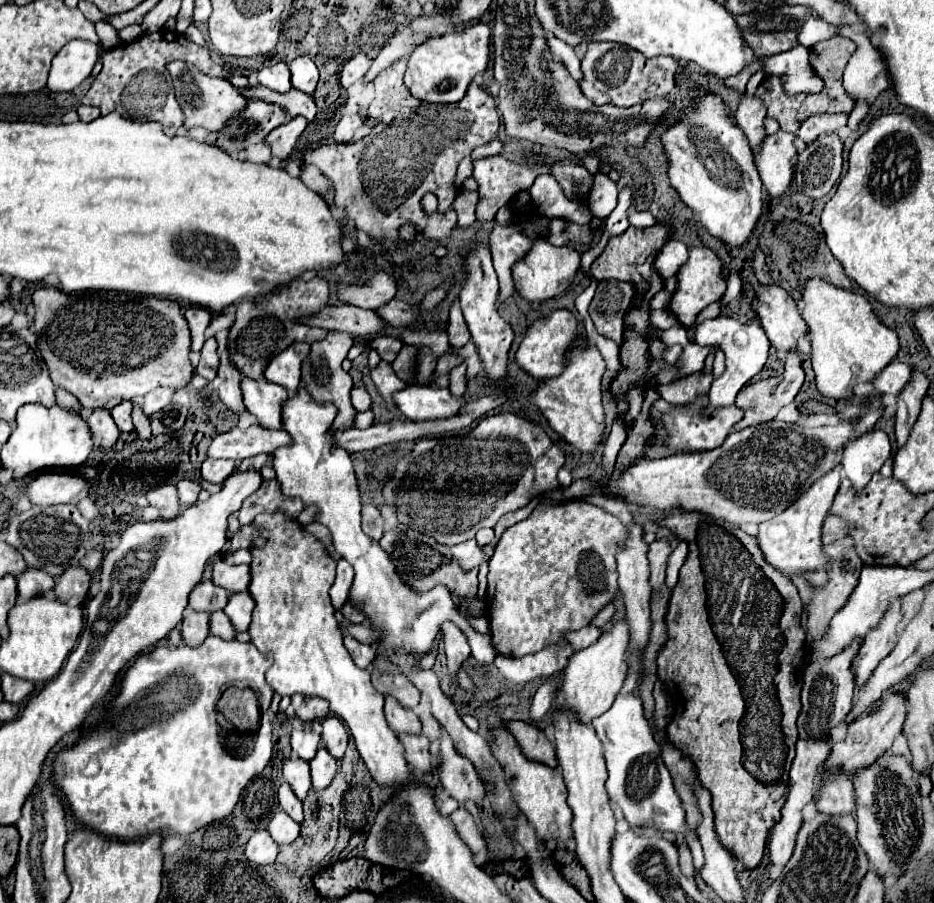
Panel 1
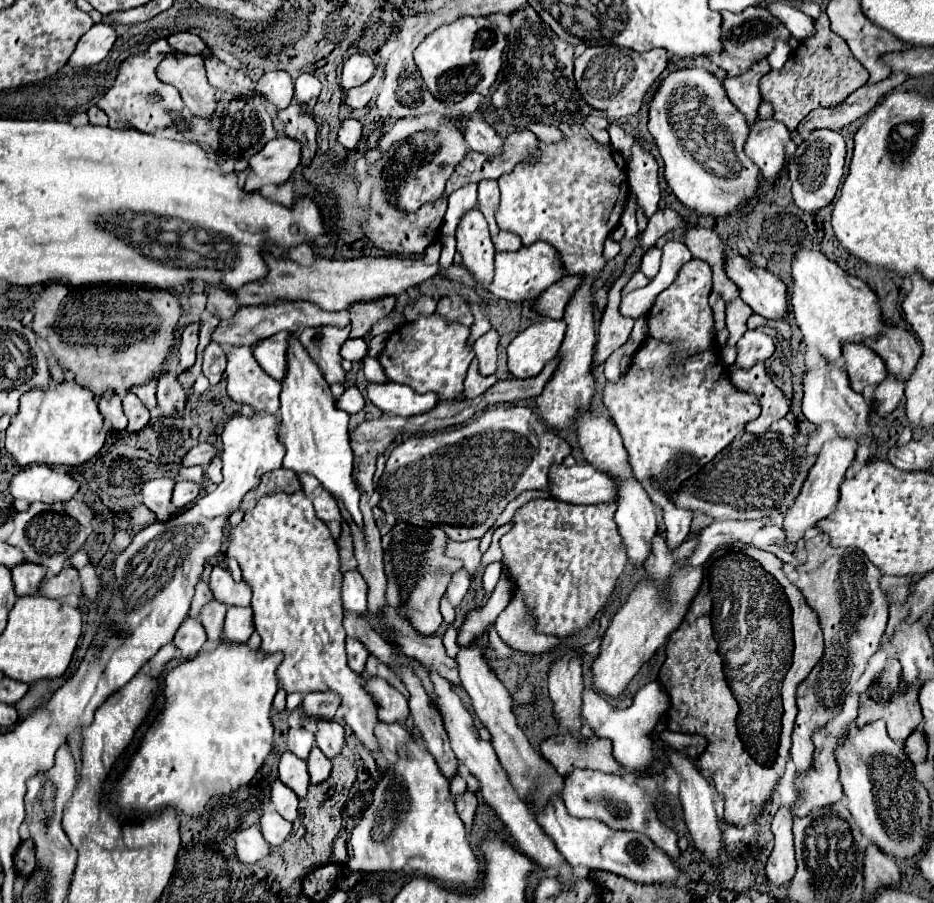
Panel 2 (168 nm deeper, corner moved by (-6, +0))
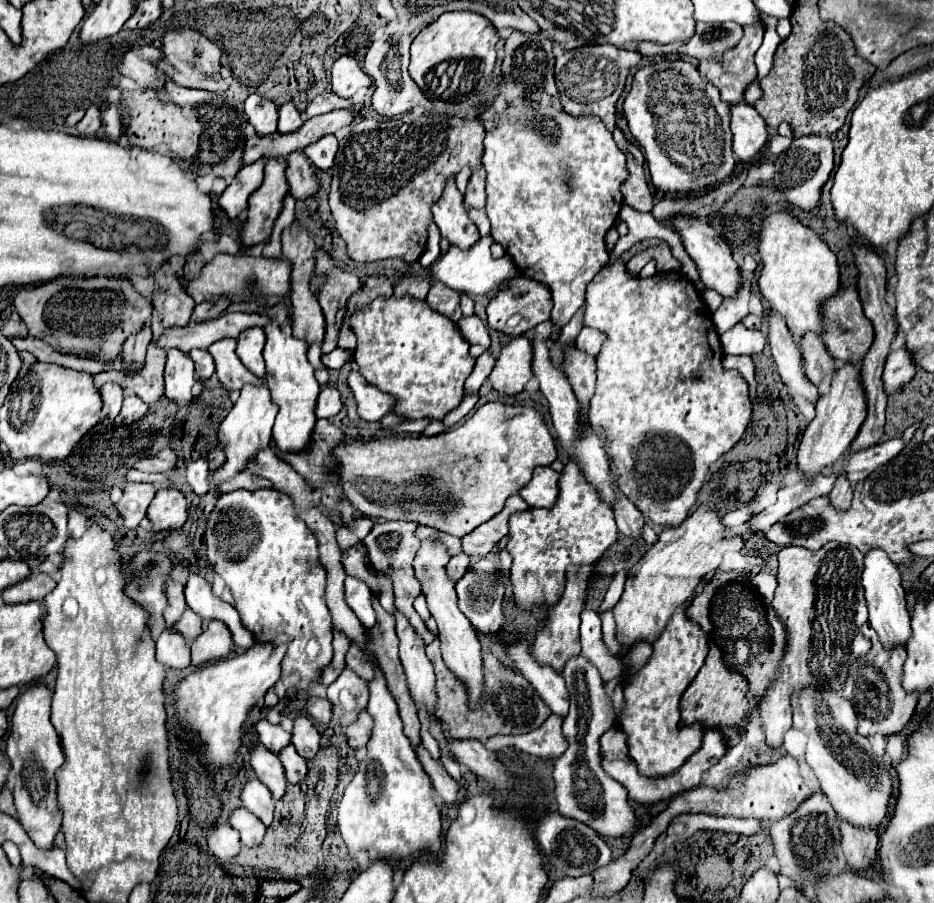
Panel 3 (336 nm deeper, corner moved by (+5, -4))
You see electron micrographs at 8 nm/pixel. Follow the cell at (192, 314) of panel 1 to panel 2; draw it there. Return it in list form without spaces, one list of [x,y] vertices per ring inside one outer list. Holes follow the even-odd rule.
[[[190,324],[182,332],[180,344],[180,370],[188,370],[196,362],[196,346],[198,346],[198,330],[200,324]]]

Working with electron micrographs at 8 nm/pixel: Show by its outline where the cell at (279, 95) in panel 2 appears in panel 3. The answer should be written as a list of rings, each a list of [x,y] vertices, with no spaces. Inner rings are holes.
[[[249,94],[245,100],[245,114],[259,134],[271,134],[277,130],[277,106],[261,94]]]

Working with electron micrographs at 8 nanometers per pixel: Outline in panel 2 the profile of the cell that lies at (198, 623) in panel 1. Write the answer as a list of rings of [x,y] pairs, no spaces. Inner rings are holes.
[[[186,618],[176,630],[172,640],[172,644],[182,652],[180,654],[182,658],[194,658],[202,650],[204,642],[206,642],[206,634],[198,618]]]

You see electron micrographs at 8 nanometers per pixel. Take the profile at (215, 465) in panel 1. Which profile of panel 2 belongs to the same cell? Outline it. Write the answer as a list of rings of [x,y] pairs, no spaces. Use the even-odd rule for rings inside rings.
[[[214,456],[214,458],[212,458],[212,462],[210,462],[208,468],[206,468],[206,474],[208,474],[208,478],[210,478],[214,484],[220,484],[220,482],[222,482],[222,460],[220,460],[220,456]]]

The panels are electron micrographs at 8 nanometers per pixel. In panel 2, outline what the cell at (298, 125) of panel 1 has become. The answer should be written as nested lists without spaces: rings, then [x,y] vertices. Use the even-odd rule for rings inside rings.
[[[274,138],[270,140],[260,154],[254,154],[248,160],[250,174],[246,176],[244,190],[256,192],[264,184],[284,184],[294,168],[300,164],[300,150],[292,138]]]

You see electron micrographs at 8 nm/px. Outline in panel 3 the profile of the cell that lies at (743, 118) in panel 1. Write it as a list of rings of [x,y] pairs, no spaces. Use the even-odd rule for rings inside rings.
[[[745,26],[743,40],[733,50],[727,50],[723,54],[721,64],[715,60],[699,62],[701,76],[719,90],[721,100],[729,106],[741,102],[745,88],[757,78],[753,56],[763,42],[763,32],[763,26]]]

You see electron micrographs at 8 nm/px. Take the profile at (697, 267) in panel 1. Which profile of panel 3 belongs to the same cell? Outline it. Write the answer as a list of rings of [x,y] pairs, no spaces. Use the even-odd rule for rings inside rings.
[[[617,260],[613,262],[611,270],[601,270],[587,286],[587,310],[585,310],[585,326],[593,326],[599,328],[603,332],[607,332],[607,340],[597,356],[597,390],[595,396],[591,398],[591,406],[589,406],[589,420],[597,430],[607,430],[607,436],[611,440],[609,446],[609,456],[613,458],[613,470],[619,478],[619,486],[621,492],[643,512],[643,516],[647,520],[651,520],[653,524],[661,524],[661,526],[679,526],[681,520],[685,520],[685,516],[689,516],[691,506],[697,500],[697,492],[705,480],[705,474],[709,472],[709,466],[733,444],[737,444],[745,430],[747,424],[751,420],[751,402],[749,402],[749,390],[747,390],[747,382],[741,378],[741,374],[737,374],[737,370],[725,370],[721,366],[721,358],[723,358],[723,348],[719,342],[719,334],[711,322],[711,312],[705,306],[705,302],[699,298],[697,288],[693,282],[689,282],[685,276],[681,274],[673,274],[673,272],[659,272],[651,278],[631,278],[625,272],[625,262]]]

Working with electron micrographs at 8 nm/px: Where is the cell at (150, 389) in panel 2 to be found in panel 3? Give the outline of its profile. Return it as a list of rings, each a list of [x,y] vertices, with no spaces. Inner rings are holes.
[[[147,324],[141,332],[133,334],[129,338],[129,342],[125,342],[123,346],[123,360],[127,364],[127,368],[123,370],[123,374],[139,374],[141,368],[145,366],[145,352],[147,352],[147,346],[151,342],[151,326]],[[133,364],[137,368],[133,368]]]

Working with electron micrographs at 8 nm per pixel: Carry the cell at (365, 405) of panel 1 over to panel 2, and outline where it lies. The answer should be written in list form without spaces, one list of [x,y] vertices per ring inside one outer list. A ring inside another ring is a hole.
[[[350,386],[344,390],[344,394],[340,398],[336,398],[336,406],[346,410],[348,414],[356,414],[364,408],[364,398],[356,386]]]

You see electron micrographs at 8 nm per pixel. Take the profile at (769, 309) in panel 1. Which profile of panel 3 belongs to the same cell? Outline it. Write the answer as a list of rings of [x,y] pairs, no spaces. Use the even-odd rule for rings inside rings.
[[[677,216],[673,220],[673,228],[681,234],[683,244],[687,248],[687,254],[693,258],[693,262],[699,266],[699,274],[701,274],[701,282],[705,284],[705,288],[713,288],[717,290],[723,298],[733,298],[737,296],[739,288],[741,288],[741,268],[737,266],[737,262],[733,260],[731,248],[729,244],[717,236],[717,232],[711,226],[701,224],[699,220],[691,220],[687,216]]]

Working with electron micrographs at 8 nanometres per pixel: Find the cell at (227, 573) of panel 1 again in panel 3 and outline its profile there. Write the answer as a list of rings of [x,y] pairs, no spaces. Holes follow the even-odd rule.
[[[199,574],[189,576],[189,580],[185,584],[185,600],[187,600],[187,606],[195,614],[199,614],[203,620],[213,620],[213,618],[223,620],[227,624],[227,628],[231,630],[233,642],[237,646],[251,648],[255,644],[253,634],[243,628],[237,610],[229,602],[223,602],[221,598],[217,598],[211,590],[211,584],[203,576],[199,576]]]

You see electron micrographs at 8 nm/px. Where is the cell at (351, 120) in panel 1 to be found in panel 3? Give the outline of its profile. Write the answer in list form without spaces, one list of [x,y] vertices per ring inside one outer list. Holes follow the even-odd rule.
[[[327,134],[323,138],[319,138],[313,146],[305,148],[307,158],[317,166],[317,168],[331,168],[335,162],[335,154],[339,150],[339,142],[335,138],[335,134]]]

